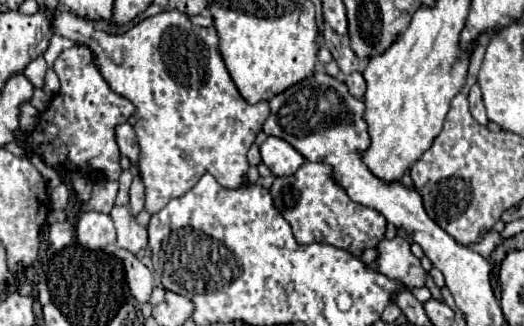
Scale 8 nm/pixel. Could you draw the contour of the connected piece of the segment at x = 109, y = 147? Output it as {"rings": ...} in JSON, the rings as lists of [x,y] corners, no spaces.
{"rings":[[[77,45],[77,51],[63,51],[55,59],[53,71],[61,81],[61,89],[49,103],[47,111],[39,115],[35,129],[27,135],[29,149],[43,157],[49,167],[63,165],[69,171],[117,181],[121,175],[121,153],[115,141],[115,127],[135,113],[135,105],[123,95],[111,91],[99,73],[89,47]]]}

